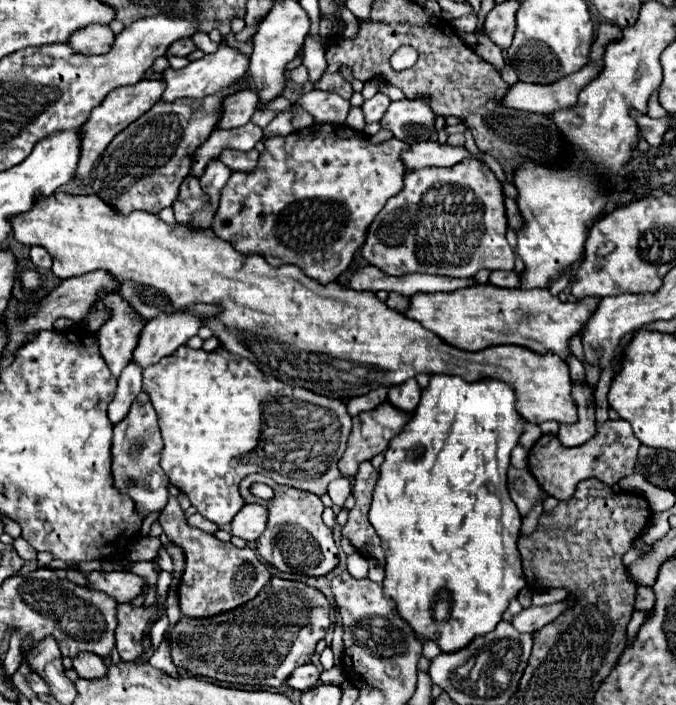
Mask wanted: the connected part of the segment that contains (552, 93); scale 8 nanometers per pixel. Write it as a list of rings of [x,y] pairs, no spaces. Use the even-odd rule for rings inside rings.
[[[603,60],[591,62],[583,66],[579,72],[555,82],[555,84],[527,84],[517,82],[507,96],[503,98],[503,104],[517,110],[537,112],[537,114],[551,114],[563,108],[571,108],[577,104],[577,94],[583,86],[587,86],[599,72],[603,70]]]

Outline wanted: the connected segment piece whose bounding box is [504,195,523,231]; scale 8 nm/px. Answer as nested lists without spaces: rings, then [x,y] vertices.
[[[505,195],[505,208],[509,226],[517,231],[522,227],[523,221],[516,202]]]

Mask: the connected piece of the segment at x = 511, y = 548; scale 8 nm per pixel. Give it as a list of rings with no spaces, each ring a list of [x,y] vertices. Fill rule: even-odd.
[[[435,374],[435,376],[431,376],[429,386],[421,394],[421,402],[415,410],[413,420],[407,424],[407,428],[395,440],[391,440],[389,450],[385,452],[385,462],[381,466],[381,478],[377,480],[377,486],[373,492],[373,504],[369,510],[369,522],[373,524],[373,528],[377,530],[377,534],[381,538],[381,546],[383,546],[383,552],[387,558],[383,592],[385,592],[385,596],[391,596],[397,602],[399,616],[403,616],[403,620],[407,620],[407,624],[411,624],[413,632],[417,634],[417,640],[421,640],[421,642],[433,640],[433,642],[437,642],[441,652],[455,652],[459,648],[465,648],[467,644],[471,644],[471,640],[475,636],[483,636],[483,634],[495,630],[495,626],[503,620],[503,612],[507,610],[509,602],[513,598],[517,598],[517,594],[527,586],[527,582],[523,578],[521,556],[515,546],[515,542],[519,538],[521,516],[519,516],[519,510],[515,508],[515,502],[509,498],[509,492],[505,486],[509,456],[511,456],[511,450],[519,442],[523,426],[525,426],[525,420],[515,412],[515,394],[505,382],[499,382],[499,380],[465,382],[455,376]],[[439,592],[449,594],[449,620],[447,622],[437,622],[433,616],[433,604],[435,604],[435,596]]]

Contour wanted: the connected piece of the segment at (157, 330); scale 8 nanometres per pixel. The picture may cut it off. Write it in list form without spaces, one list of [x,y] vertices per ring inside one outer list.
[[[191,304],[191,312],[171,312],[171,316],[149,320],[133,352],[133,360],[143,368],[159,362],[195,336],[203,326],[203,320],[215,316],[215,312],[219,312],[215,304]]]

